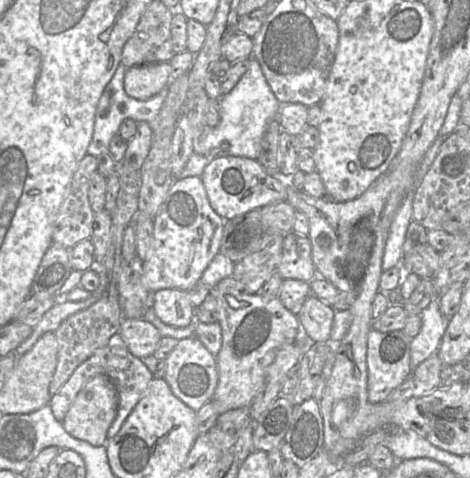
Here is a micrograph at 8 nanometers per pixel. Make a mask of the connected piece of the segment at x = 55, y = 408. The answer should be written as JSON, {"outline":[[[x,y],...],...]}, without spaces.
{"outline":[[[119,331],[110,337],[108,343],[104,347],[97,349],[92,356],[82,362],[56,394],[51,396],[49,405],[51,406],[54,417],[59,422],[62,423],[64,420],[68,410],[83,386],[98,374],[107,375],[111,379],[118,395],[116,417],[107,432],[107,439],[111,440],[120,431],[124,421],[144,395],[154,375],[143,363],[142,358],[138,358],[130,352]]]}

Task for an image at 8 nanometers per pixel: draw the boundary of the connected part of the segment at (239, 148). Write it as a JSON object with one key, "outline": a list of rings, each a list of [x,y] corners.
{"outline":[[[252,55],[247,71],[229,93],[222,95],[219,104],[220,122],[216,127],[210,127],[206,124],[198,136],[194,134],[194,154],[215,155],[222,151],[220,150],[222,142],[227,141],[230,143],[230,149],[227,151],[229,156],[257,160],[268,124],[274,118],[277,119],[281,103],[268,85],[259,62]]]}

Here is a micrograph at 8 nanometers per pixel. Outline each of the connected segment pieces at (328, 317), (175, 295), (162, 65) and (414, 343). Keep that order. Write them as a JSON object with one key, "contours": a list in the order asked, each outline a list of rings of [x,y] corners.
{"contours":[[[[310,294],[297,315],[302,333],[314,342],[330,342],[334,313],[331,305]]],[[[161,289],[154,293],[154,312],[165,324],[184,328],[196,321],[196,308],[187,291]]],[[[157,62],[126,67],[124,89],[128,96],[146,101],[170,84],[169,62]]],[[[440,294],[419,314],[422,326],[419,333],[411,339],[411,371],[431,355],[437,353],[448,327],[450,319],[441,313],[439,299]]]]}

